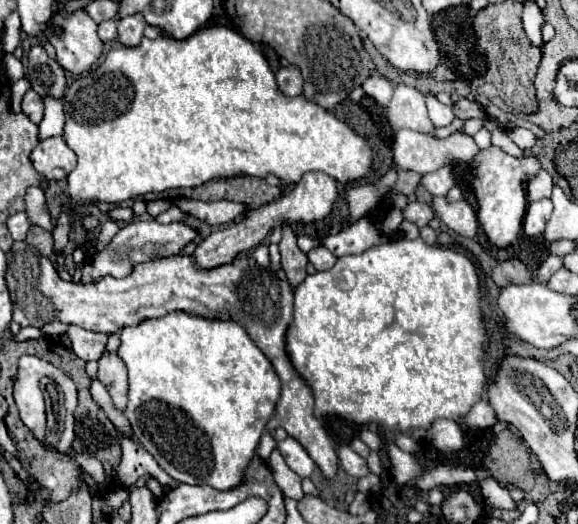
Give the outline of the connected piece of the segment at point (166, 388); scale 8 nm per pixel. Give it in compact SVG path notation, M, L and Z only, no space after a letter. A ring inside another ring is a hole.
M169 312L163 318L153 318L153 320L143 320L139 326L135 328L123 328L121 330L121 346L119 346L119 356L127 366L127 374L129 374L129 404L125 408L125 416L131 422L133 434L137 438L137 442L157 460L157 464L175 480L183 482L183 484L207 484L215 490L227 492L233 490L235 486L245 482L245 472L247 466L251 464L255 450L259 446L259 438L267 426L267 422L271 420L273 412L275 412L275 404L281 396L281 382L279 376L275 374L275 368L271 366L269 358L255 346L255 342L249 338L249 334L231 320L205 320L205 318L197 318L191 316L187 312Z

